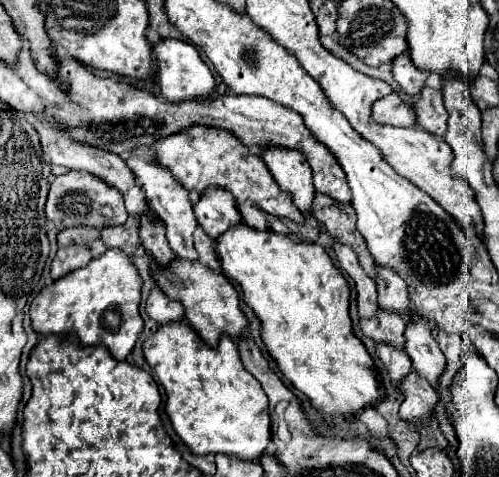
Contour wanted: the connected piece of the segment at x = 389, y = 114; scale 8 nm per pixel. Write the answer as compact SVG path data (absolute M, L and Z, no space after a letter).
M397 94L383 96L371 108L371 118L375 124L389 124L389 126L413 126L415 116L411 104L403 104Z

